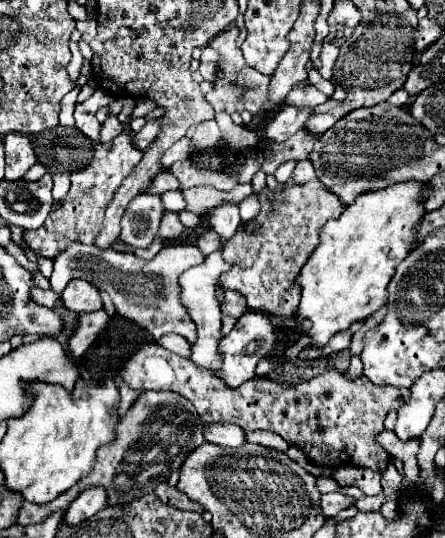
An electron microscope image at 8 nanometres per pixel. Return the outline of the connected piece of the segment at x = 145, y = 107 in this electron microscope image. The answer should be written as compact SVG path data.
M145 97L145 99L139 99L139 103L137 103L137 107L135 107L135 111L133 111L131 117L145 117L147 113L151 113L155 109L157 109L157 103L153 99Z

